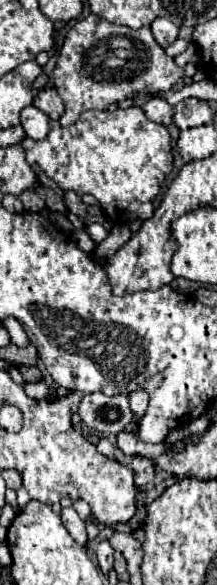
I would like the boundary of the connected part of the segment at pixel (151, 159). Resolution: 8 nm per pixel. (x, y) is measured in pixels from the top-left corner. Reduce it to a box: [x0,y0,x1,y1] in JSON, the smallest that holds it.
[23,106,173,224]

